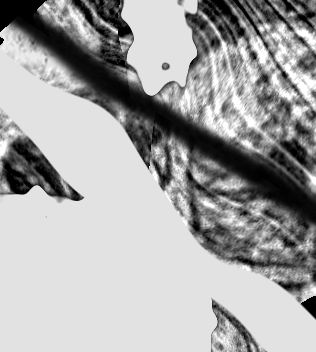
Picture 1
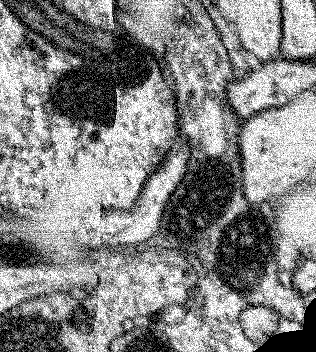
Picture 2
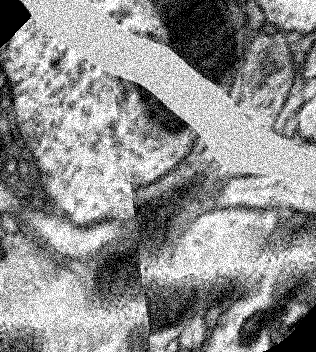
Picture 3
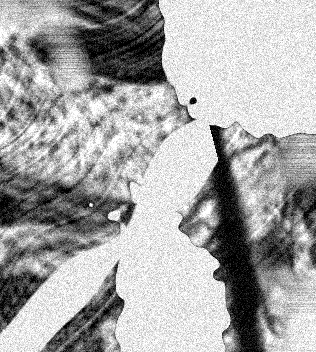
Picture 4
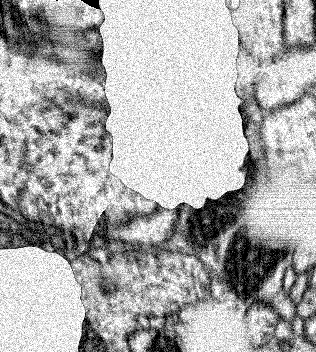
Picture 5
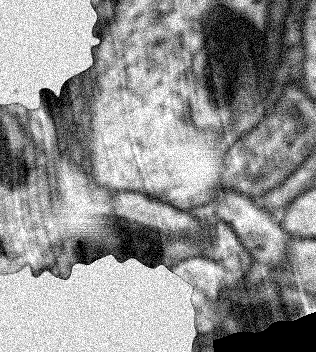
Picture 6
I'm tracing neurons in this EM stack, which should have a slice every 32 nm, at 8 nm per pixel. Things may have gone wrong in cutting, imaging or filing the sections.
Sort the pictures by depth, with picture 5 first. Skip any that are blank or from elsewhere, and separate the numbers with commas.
5, 3, 2, 4, 6, 1

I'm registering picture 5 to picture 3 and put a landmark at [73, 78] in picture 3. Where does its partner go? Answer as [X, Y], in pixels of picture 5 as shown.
[20, 139]

